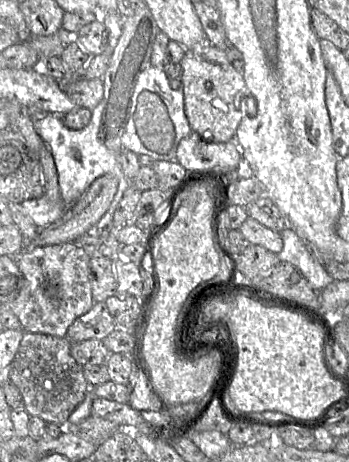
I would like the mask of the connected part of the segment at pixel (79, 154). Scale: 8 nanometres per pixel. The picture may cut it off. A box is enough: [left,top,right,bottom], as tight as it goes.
[34,100,131,212]

